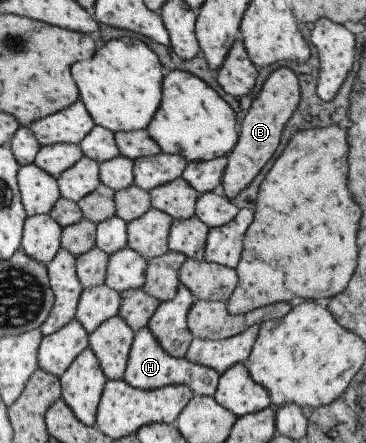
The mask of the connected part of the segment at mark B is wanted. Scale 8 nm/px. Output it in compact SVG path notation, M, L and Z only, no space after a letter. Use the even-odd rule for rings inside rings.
M280 66L266 78L258 97L254 98L248 113L240 121L236 145L227 155L228 163L221 184L228 199L236 197L243 189L246 189L256 175L264 169L264 165L268 165L268 161L274 157L281 143L282 132L300 100L299 79L289 67Z

